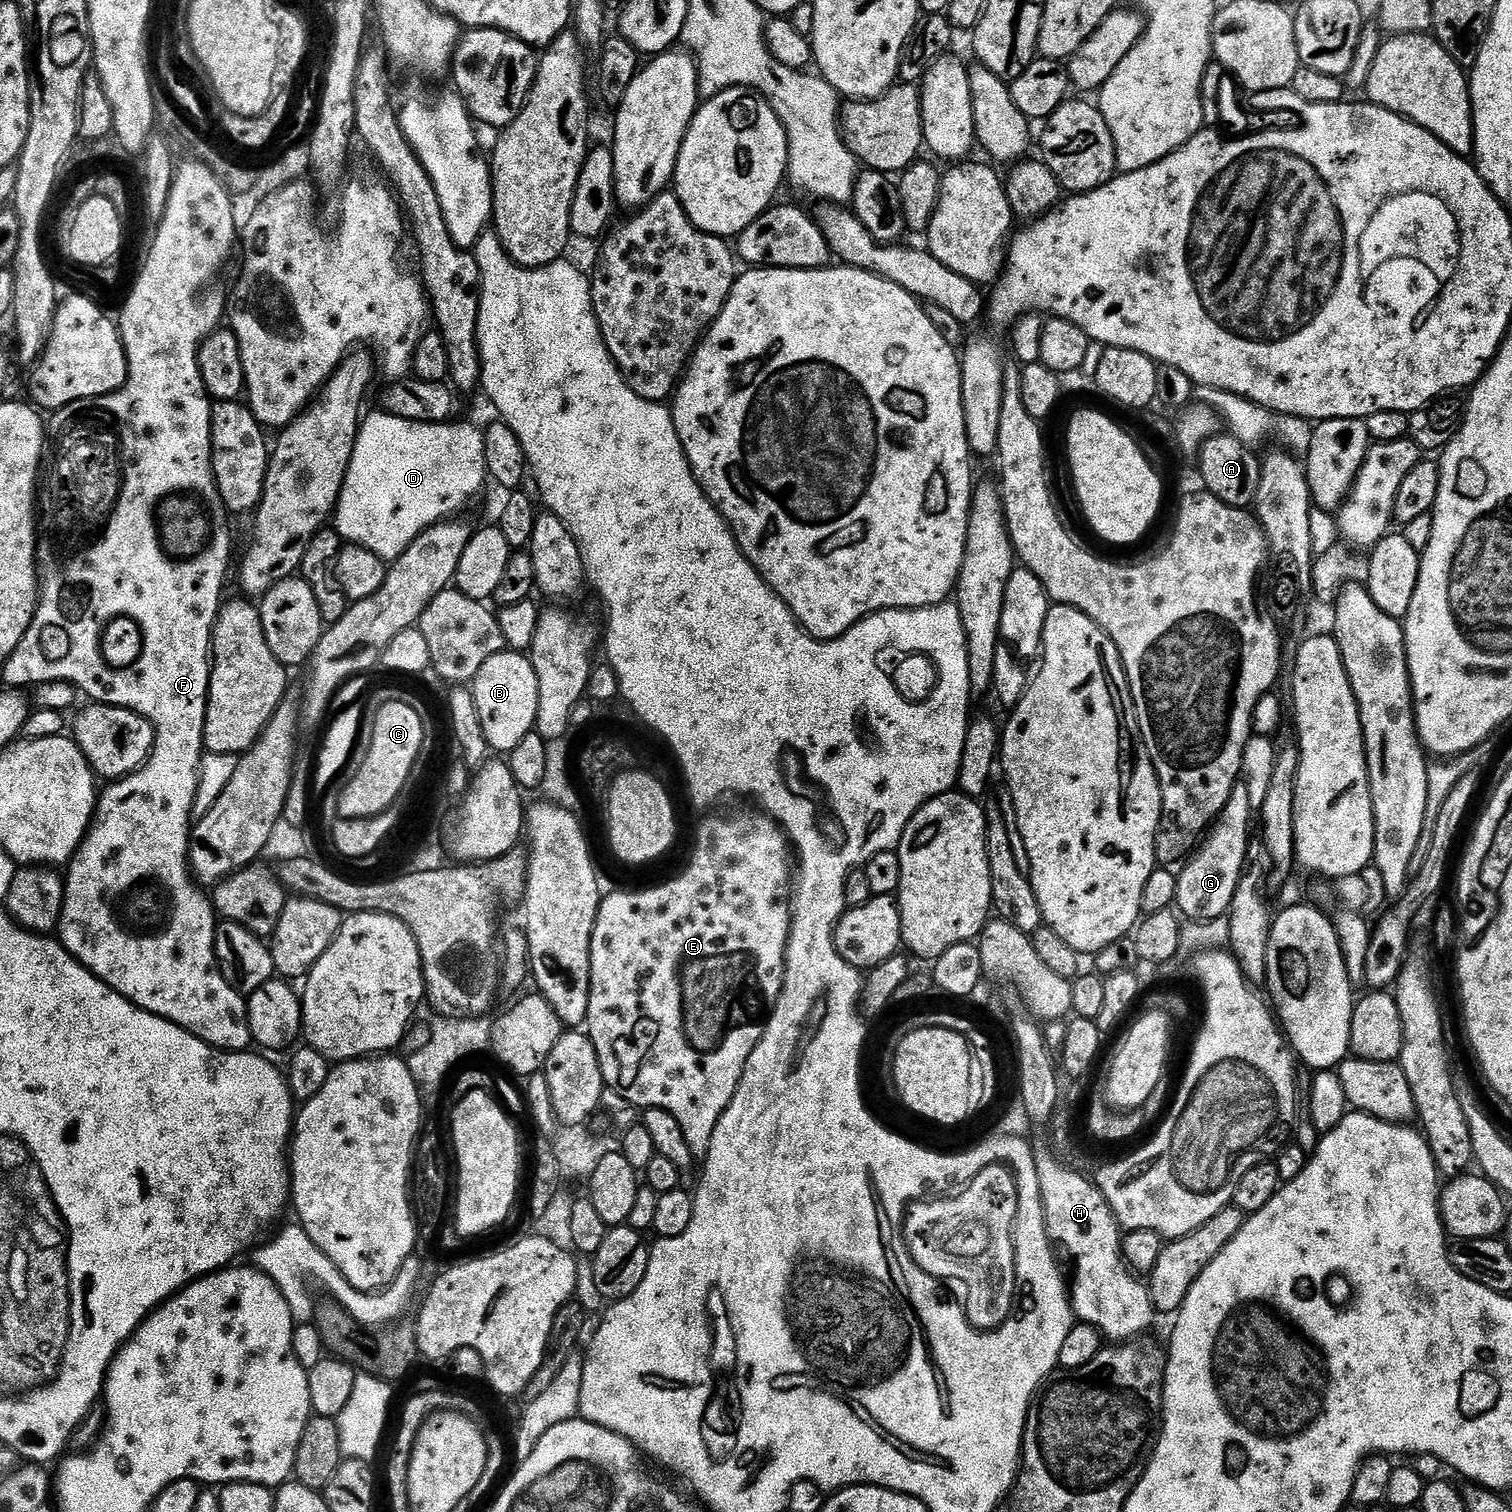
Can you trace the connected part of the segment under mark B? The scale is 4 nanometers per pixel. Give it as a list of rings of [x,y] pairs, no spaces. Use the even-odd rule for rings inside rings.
[[[505,650],[486,658],[486,662],[479,665],[471,677],[470,691],[474,698],[474,706],[478,710],[482,740],[485,740],[496,751],[493,753],[512,752],[514,746],[518,746],[518,742],[522,742],[522,738],[526,738],[526,734],[534,731],[538,714],[538,678],[534,674],[532,661],[527,655],[521,654],[519,651]]]

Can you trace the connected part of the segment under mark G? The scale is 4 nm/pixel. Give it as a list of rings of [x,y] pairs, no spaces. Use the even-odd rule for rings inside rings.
[[[1238,782],[1226,806],[1211,825],[1210,831],[1199,841],[1198,847],[1187,863],[1179,869],[1176,877],[1175,907],[1181,917],[1192,922],[1213,920],[1225,915],[1231,909],[1234,890],[1244,875],[1246,867],[1244,859],[1249,859],[1250,856],[1248,823],[1251,820],[1252,792],[1244,782]]]

